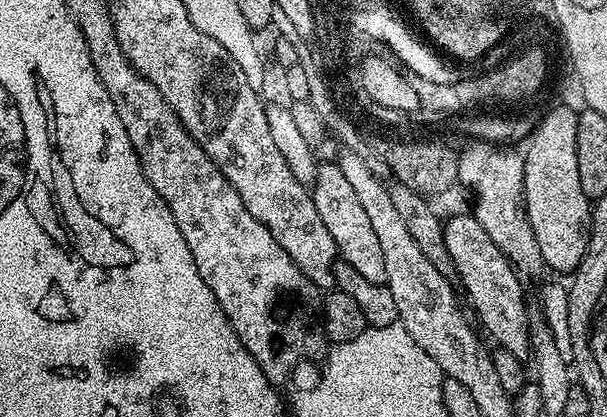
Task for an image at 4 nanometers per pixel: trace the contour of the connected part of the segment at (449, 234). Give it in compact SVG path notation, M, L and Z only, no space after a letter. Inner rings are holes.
M467 212L444 221L444 242L456 268L456 277L468 292L468 301L476 312L475 320L478 325L480 320L479 328L488 329L499 348L510 351L510 355L518 355L520 361L527 362L532 352L532 334L530 316L528 317L528 309L524 306L524 289L520 286L521 274L508 256L497 247L494 239L490 239L490 235L482 231L482 223L478 223L478 219Z

